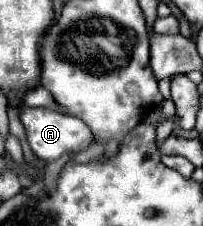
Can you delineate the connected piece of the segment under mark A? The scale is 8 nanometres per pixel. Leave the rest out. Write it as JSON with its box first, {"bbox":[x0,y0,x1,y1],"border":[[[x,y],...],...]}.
{"bbox":[19,108,91,162],"border":[[[23,108],[21,114],[19,114],[19,120],[21,124],[25,126],[25,136],[27,136],[27,142],[33,150],[33,154],[45,162],[53,162],[57,160],[63,152],[67,150],[73,150],[73,152],[81,152],[85,150],[89,144],[91,144],[91,130],[89,126],[85,126],[83,120],[75,118],[75,116],[65,116],[65,114],[59,114],[51,108]]]}

